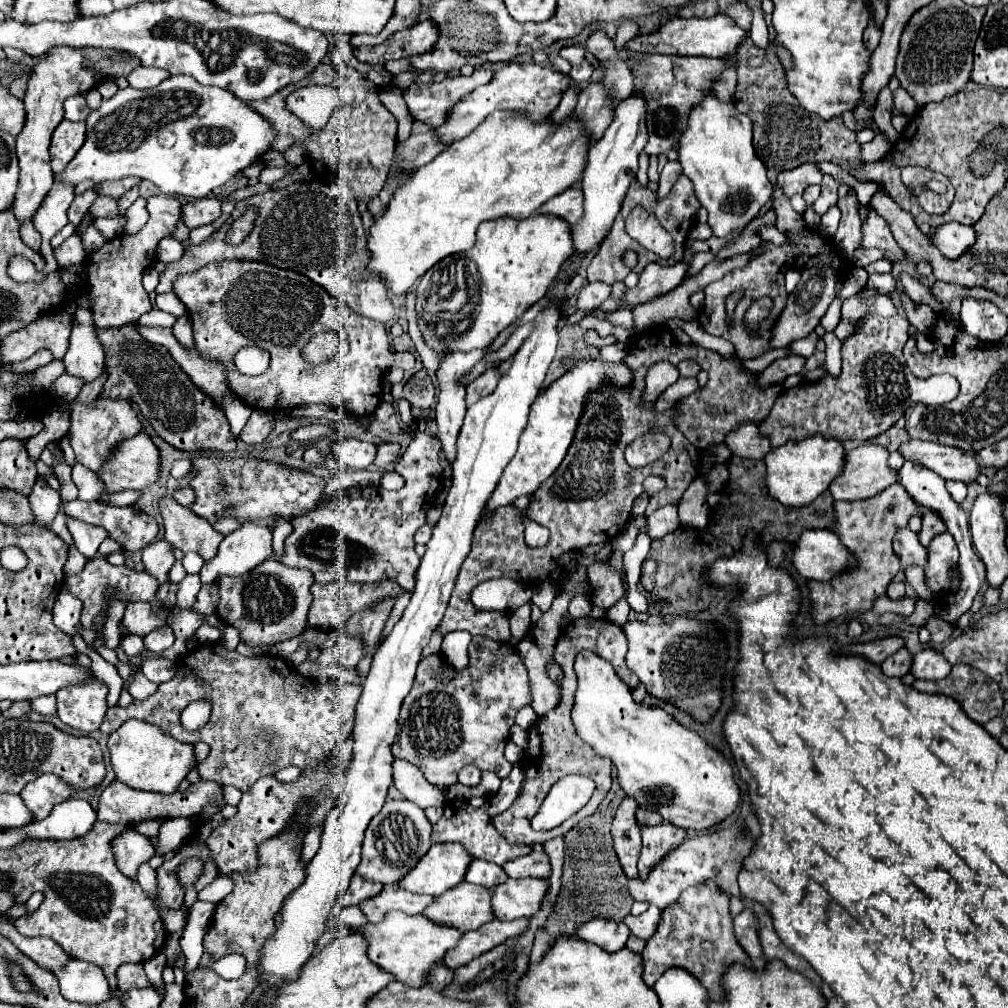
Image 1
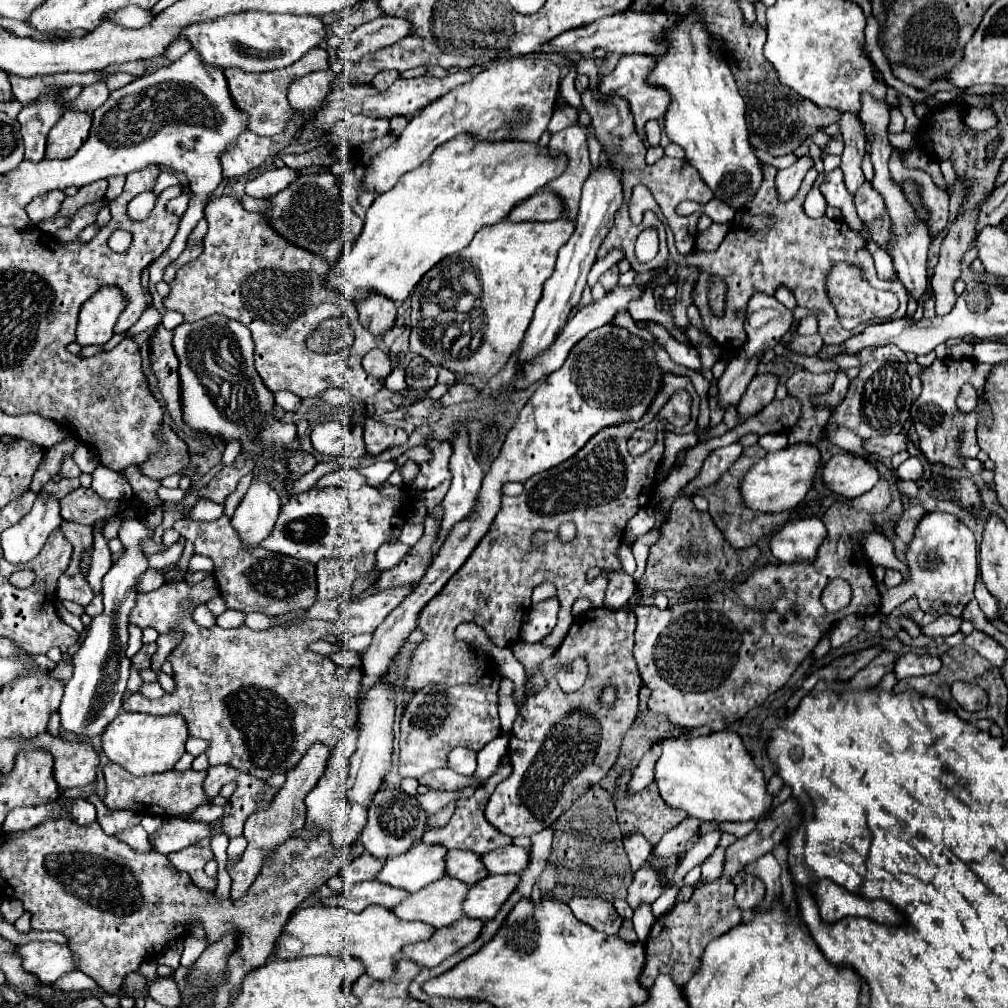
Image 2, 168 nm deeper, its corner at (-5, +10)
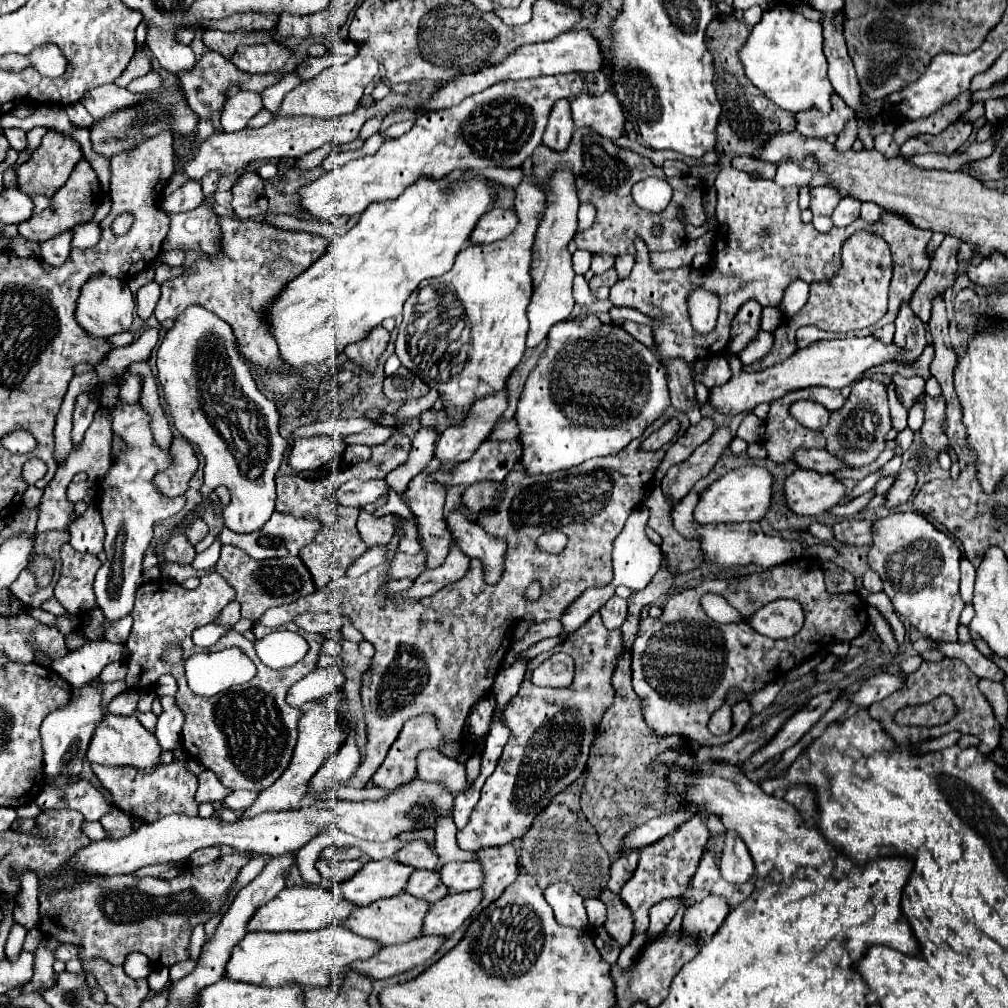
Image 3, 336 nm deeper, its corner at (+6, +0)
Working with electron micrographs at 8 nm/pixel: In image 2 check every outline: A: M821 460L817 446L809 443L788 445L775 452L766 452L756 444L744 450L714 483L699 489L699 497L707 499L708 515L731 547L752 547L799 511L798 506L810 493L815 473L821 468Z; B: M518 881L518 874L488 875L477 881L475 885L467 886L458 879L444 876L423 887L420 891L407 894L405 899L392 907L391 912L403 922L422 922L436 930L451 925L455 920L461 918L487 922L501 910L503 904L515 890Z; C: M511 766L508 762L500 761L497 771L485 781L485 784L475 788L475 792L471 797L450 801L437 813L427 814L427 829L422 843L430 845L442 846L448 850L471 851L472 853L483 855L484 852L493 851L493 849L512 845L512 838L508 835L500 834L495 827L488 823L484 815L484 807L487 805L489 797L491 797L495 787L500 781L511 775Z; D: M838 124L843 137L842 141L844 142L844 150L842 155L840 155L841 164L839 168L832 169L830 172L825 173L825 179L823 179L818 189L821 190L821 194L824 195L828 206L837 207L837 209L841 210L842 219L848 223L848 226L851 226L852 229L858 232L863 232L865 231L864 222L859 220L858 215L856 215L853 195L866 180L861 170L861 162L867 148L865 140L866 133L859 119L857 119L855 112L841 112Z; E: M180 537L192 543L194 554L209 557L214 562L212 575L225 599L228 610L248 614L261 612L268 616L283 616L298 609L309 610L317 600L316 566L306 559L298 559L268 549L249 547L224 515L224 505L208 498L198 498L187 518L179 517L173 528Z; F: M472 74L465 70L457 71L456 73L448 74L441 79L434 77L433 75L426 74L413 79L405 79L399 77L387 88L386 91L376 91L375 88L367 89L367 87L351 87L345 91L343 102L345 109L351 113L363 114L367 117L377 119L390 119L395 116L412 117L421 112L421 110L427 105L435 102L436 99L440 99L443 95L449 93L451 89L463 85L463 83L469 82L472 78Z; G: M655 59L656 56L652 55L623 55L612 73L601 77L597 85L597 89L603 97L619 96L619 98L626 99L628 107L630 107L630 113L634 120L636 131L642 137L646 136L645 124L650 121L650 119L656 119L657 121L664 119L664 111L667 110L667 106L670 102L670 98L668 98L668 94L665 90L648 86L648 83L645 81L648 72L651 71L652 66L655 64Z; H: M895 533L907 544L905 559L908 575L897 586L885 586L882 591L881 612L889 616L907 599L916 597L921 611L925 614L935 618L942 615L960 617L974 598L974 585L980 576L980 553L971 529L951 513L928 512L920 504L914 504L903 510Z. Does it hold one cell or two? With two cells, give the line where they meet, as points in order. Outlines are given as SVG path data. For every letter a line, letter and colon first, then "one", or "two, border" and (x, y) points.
A: two, border (766, 453), (739, 481), (739, 497), (745, 506), (764, 513), (794, 511)
B: two, border (468, 886), (463, 896), (461, 908), (464, 917)
C: two, border (456, 801), (455, 810), (450, 818), (442, 826), (428, 830)
D: two, border (840, 167), (844, 184), (853, 194)
E: two, border (223, 515), (208, 521), (185, 518)
F: one
G: one
H: two, border (928, 512), (917, 523), (907, 544)

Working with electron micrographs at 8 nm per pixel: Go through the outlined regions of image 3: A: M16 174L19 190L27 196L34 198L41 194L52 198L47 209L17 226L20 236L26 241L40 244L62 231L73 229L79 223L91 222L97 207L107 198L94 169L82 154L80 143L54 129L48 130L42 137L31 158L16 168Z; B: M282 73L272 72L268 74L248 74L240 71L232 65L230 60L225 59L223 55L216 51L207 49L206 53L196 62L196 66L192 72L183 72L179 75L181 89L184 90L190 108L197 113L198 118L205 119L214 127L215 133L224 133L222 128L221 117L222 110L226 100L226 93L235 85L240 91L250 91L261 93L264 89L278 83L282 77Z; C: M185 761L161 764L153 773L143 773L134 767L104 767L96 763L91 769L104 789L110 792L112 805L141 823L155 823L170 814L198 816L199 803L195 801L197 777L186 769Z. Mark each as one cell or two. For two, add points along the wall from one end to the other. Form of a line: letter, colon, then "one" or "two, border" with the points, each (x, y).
A: two, border (83, 158), (76, 164), (63, 185), (50, 196)
B: one
C: one

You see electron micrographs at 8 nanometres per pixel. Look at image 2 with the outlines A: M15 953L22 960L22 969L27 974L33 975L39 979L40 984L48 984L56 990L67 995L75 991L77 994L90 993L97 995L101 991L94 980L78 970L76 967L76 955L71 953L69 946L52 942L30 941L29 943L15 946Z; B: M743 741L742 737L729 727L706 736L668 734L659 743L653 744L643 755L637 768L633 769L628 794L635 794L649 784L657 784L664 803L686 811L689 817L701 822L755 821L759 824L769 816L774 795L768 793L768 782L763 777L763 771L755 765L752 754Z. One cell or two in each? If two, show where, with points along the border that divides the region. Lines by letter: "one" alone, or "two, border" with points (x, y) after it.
A: two, border (77, 970), (65, 972), (49, 984)
B: two, border (659, 742), (661, 749), (658, 759), (654, 764), (654, 783)

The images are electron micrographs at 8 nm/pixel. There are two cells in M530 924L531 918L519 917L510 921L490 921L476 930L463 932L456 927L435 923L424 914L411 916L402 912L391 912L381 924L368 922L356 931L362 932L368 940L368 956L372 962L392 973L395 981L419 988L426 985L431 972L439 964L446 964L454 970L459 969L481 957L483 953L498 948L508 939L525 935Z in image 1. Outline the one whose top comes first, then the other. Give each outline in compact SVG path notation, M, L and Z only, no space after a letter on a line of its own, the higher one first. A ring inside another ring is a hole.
M391 912L381 924L368 922L356 931L362 932L368 940L368 956L372 962L392 973L395 981L414 988L426 985L433 969L464 936L463 930L435 923L424 914L411 916L402 912Z
M519 917L510 921L490 921L476 930L466 931L458 944L447 952L442 963L451 969L459 969L508 939L525 935L530 924L531 918Z

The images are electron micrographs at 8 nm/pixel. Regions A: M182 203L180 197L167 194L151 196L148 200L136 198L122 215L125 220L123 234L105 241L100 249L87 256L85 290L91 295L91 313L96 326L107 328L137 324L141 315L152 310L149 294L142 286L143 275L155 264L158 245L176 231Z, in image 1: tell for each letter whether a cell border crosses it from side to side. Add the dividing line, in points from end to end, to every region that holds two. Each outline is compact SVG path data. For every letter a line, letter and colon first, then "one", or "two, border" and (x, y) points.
A: two, border (147, 200), (145, 202), (148, 213), (147, 221), (134, 234), (123, 234)

